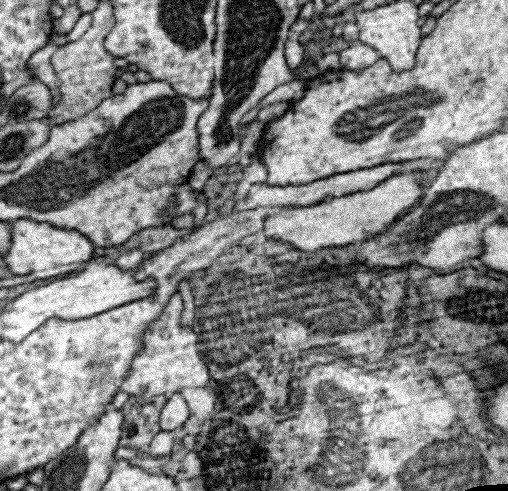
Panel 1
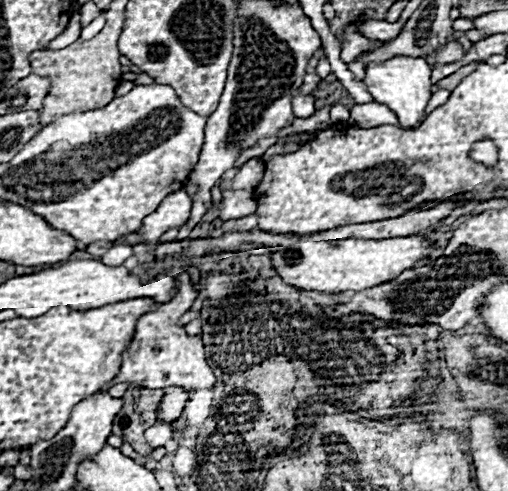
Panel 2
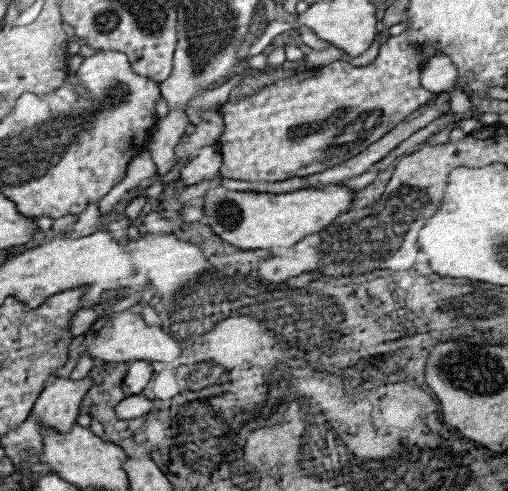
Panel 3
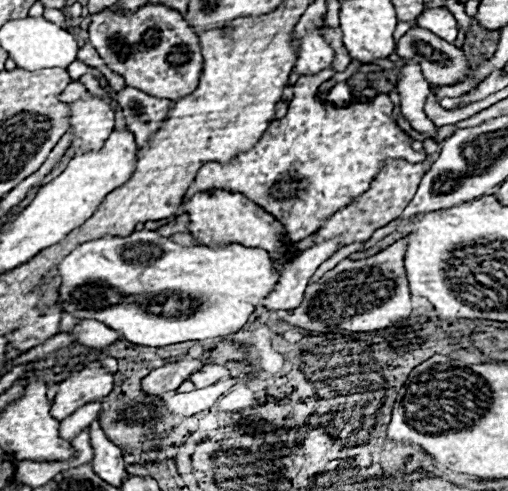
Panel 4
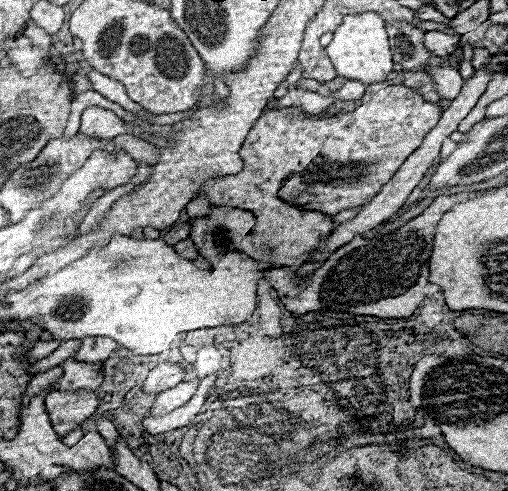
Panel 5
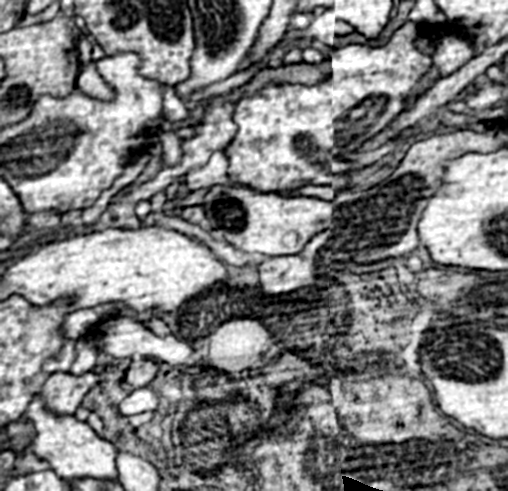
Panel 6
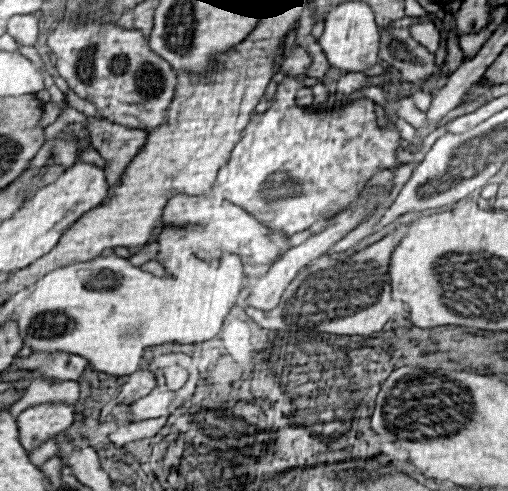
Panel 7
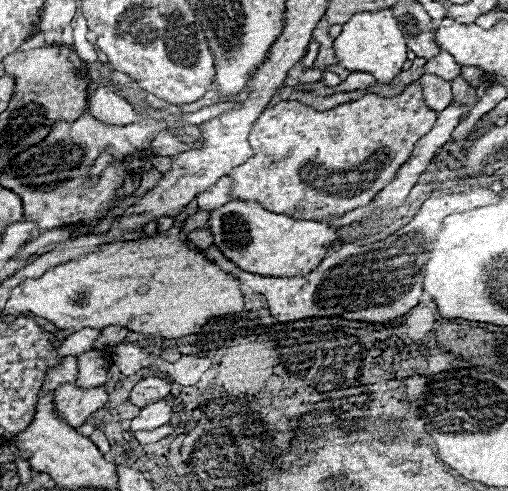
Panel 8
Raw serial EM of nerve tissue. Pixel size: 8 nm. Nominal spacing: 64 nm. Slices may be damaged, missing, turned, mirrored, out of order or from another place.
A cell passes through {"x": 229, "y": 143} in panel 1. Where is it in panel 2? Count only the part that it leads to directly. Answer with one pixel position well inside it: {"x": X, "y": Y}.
{"x": 273, "y": 43}

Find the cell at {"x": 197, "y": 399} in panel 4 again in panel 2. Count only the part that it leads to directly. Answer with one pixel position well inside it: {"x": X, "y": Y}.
{"x": 158, "y": 436}

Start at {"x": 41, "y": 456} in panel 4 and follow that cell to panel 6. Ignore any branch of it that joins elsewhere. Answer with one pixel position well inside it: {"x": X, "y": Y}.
{"x": 75, "y": 450}

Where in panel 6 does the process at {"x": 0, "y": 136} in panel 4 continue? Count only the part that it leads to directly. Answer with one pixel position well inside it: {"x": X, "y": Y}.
{"x": 43, "y": 59}

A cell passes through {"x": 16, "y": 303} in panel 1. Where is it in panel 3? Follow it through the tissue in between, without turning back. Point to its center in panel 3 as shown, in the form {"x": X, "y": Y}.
{"x": 61, "y": 264}

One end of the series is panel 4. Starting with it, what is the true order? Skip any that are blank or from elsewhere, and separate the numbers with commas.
4, 7, 5, 8, 6, 3, 2, 1

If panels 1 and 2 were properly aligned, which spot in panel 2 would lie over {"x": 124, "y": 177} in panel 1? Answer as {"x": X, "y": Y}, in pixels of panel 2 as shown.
{"x": 121, "y": 177}

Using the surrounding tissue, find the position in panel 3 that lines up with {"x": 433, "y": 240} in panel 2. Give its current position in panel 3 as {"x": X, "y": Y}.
{"x": 373, "y": 182}

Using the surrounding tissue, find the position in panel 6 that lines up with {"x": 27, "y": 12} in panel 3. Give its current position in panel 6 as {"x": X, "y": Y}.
{"x": 44, "y": 6}

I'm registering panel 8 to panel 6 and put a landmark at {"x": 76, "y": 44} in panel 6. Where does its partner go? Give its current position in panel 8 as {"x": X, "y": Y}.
{"x": 91, "y": 61}

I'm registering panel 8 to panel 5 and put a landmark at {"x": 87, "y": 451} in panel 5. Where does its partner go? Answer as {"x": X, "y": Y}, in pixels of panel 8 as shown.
{"x": 76, "y": 461}

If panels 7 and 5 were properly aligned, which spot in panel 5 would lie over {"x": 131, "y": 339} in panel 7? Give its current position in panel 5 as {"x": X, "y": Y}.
{"x": 156, "y": 320}

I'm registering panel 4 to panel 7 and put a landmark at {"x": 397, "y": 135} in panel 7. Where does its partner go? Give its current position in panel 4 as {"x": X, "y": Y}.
{"x": 417, "y": 129}

